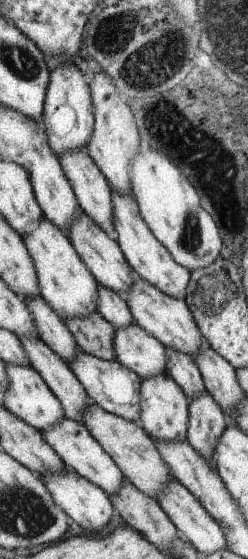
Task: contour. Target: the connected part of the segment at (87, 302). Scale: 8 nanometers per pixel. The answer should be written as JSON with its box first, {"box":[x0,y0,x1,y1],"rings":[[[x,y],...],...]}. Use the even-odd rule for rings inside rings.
{"box":[25,217,98,322],"rings":[[[47,217],[26,236],[25,243],[34,259],[34,267],[38,273],[40,295],[57,311],[66,322],[69,317],[84,317],[97,311],[98,282],[90,267],[82,261],[81,255],[75,250],[69,236]]]}

